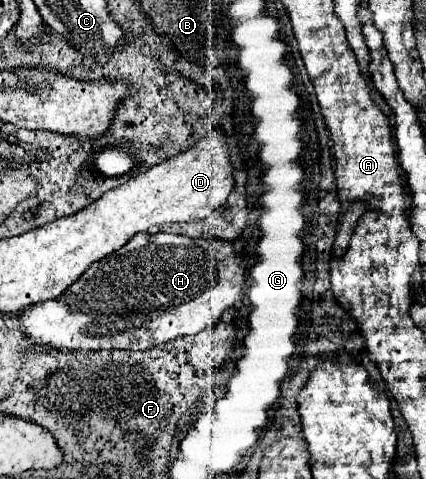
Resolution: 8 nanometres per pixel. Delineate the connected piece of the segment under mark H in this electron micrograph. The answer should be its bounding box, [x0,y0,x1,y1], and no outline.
[18,233,246,351]

